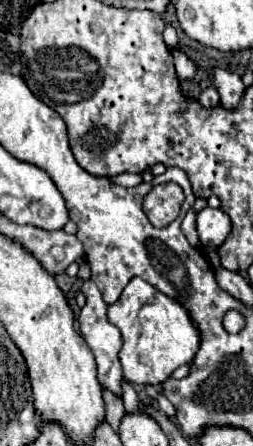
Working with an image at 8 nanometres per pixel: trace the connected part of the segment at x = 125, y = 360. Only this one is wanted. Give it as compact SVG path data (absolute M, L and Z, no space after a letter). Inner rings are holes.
M132 278L120 300L108 306L108 322L122 334L122 350L118 354L124 378L130 384L162 384L176 368L194 360L200 348L200 330L180 300L166 296L142 278Z

